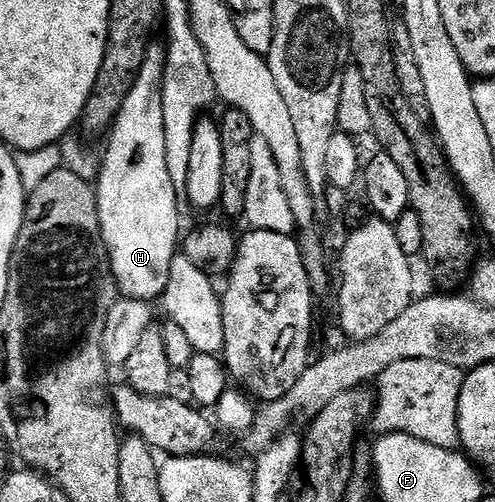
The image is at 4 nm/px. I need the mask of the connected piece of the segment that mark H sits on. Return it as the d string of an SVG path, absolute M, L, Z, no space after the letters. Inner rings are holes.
M149 43L146 50L146 58L142 58L142 66L136 75L134 86L130 86L130 94L126 94L122 110L116 119L112 121L110 135L108 140L108 149L104 152L104 160L98 164L98 179L95 181L96 201L98 202L98 218L102 226L102 238L104 245L108 247L108 260L112 264L112 273L116 279L117 289L129 300L147 300L149 302L163 297L164 290L168 285L170 278L170 266L175 262L178 255L178 245L182 240L182 231L180 232L180 200L181 197L174 190L174 182L170 178L170 166L166 166L166 118L164 117L164 75L166 74L166 62L168 61L168 50L163 43Z

